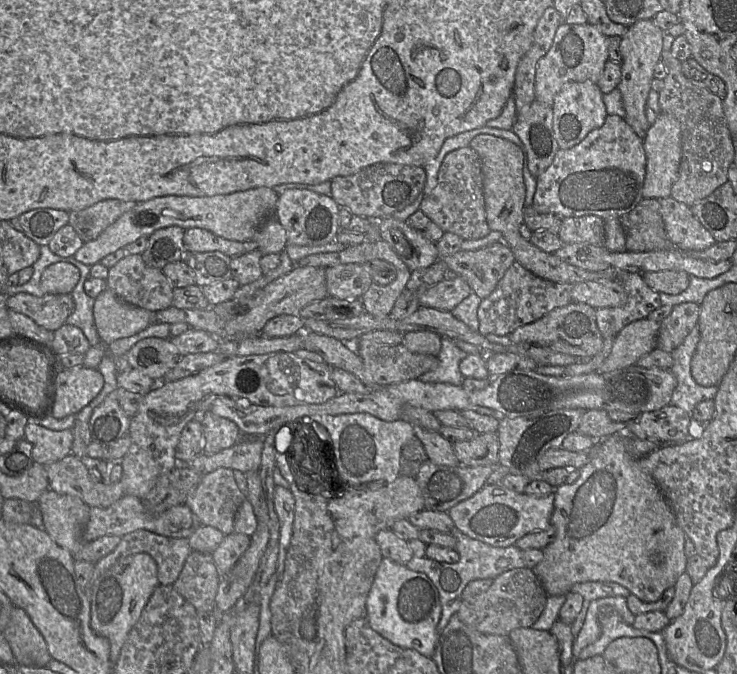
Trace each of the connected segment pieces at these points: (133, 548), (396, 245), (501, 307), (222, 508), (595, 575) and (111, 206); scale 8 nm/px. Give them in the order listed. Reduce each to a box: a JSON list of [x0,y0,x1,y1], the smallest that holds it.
[[92,530,192,586],[376,217,439,272],[478,261,571,337],[185,468,246,535],[533,433,687,602],[69,199,136,243]]

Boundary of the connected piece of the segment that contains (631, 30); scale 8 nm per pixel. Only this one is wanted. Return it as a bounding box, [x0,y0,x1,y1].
[617,20,664,140]

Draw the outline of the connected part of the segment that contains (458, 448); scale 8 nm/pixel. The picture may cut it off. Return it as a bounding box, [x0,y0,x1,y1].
[452,433,499,467]

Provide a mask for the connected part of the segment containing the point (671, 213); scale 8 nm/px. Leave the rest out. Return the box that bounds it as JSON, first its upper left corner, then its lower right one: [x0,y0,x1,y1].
[659,196,715,251]

